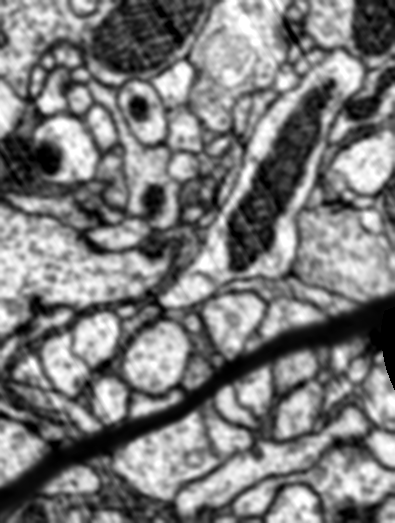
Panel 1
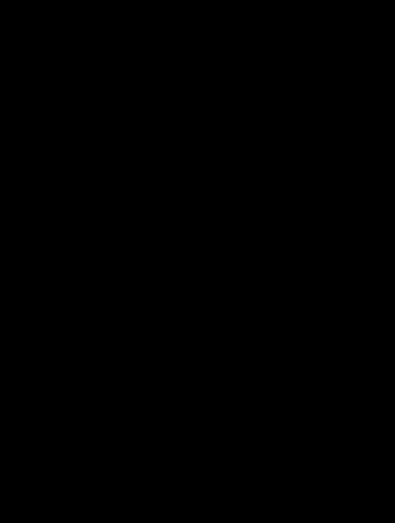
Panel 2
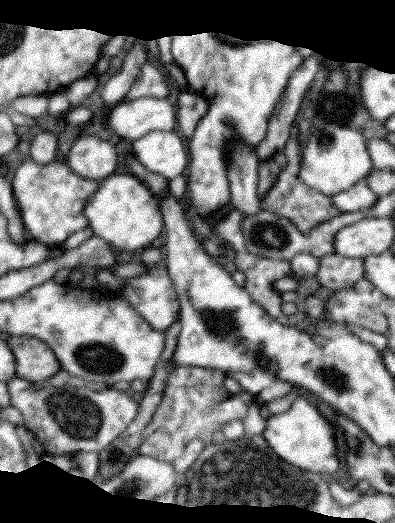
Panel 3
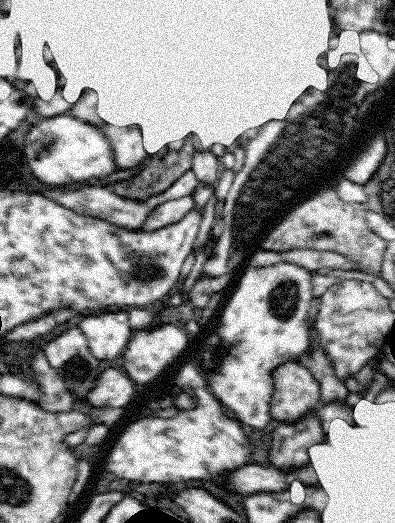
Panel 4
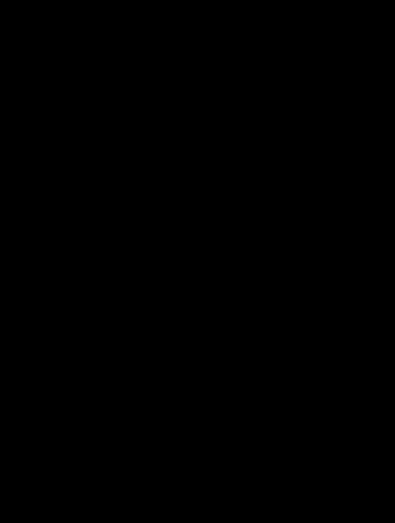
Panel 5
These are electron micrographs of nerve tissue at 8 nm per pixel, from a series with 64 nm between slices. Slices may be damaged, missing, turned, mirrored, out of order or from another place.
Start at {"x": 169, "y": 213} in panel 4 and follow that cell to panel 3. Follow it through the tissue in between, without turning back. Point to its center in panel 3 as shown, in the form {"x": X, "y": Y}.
{"x": 242, "y": 172}

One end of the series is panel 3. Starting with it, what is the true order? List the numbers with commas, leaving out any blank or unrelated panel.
3, 1, 4

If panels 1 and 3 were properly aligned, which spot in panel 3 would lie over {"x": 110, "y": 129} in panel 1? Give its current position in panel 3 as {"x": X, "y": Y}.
{"x": 344, "y": 206}

